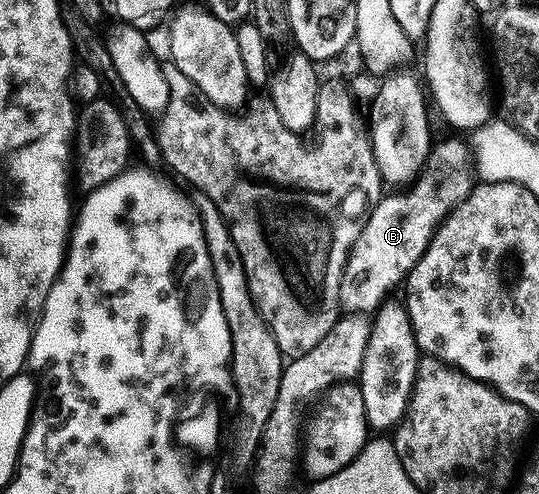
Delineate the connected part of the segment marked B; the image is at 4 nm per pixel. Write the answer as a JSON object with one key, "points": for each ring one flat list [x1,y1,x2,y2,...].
{"points":[[441,140,429,149,429,156,425,159,421,171,408,185,407,190,397,190,394,196,382,195,369,213,365,221,365,228,349,252,349,261,345,263,343,282,341,283,341,308,346,313,372,313,382,307,381,299,409,275,409,271,423,258,427,246,433,238,434,232,465,199,471,195,475,187,475,152,465,140,453,140,448,144]]}

